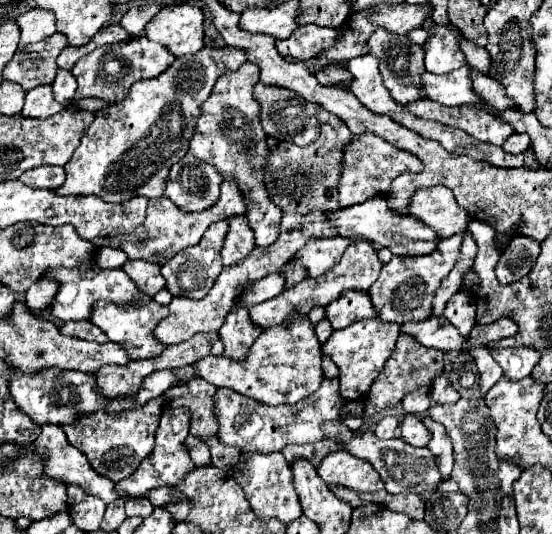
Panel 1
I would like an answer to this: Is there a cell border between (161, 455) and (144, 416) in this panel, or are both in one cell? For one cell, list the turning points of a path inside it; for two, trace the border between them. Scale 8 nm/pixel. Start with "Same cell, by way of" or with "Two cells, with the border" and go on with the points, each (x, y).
Two cells, with the border (128, 477), (136, 471), (136, 468), (140, 466), (140, 462), (146, 456), (149, 456), (150, 452), (154, 449), (155, 431), (158, 429), (163, 411)

